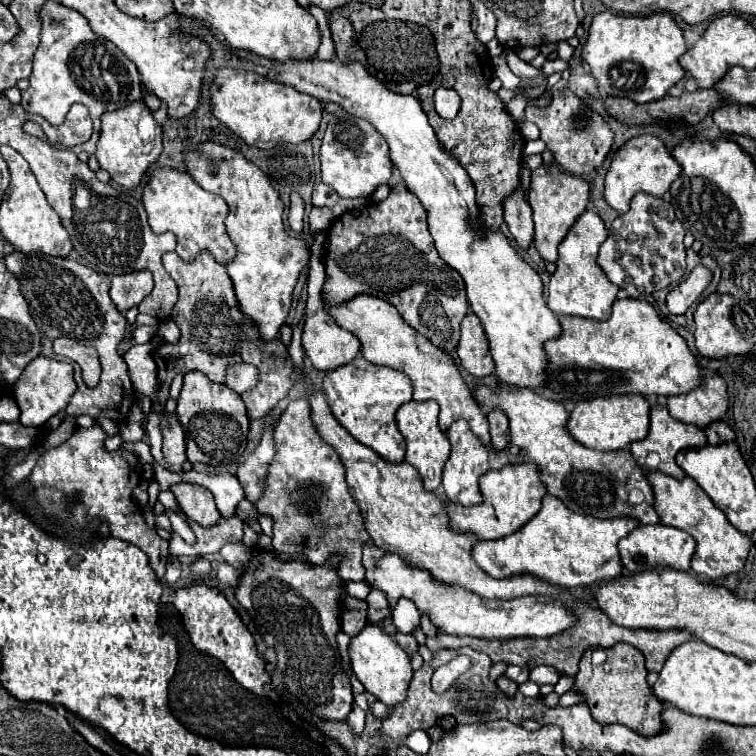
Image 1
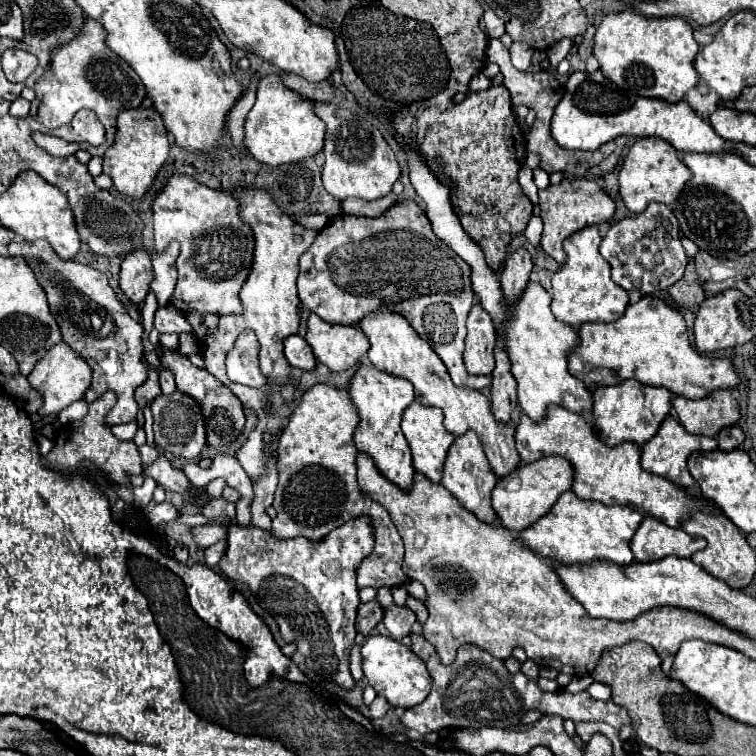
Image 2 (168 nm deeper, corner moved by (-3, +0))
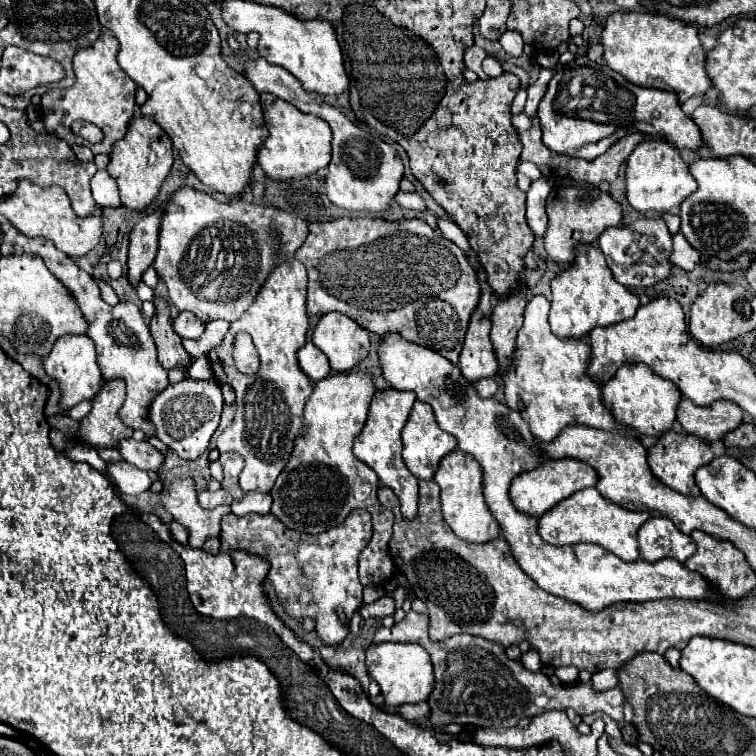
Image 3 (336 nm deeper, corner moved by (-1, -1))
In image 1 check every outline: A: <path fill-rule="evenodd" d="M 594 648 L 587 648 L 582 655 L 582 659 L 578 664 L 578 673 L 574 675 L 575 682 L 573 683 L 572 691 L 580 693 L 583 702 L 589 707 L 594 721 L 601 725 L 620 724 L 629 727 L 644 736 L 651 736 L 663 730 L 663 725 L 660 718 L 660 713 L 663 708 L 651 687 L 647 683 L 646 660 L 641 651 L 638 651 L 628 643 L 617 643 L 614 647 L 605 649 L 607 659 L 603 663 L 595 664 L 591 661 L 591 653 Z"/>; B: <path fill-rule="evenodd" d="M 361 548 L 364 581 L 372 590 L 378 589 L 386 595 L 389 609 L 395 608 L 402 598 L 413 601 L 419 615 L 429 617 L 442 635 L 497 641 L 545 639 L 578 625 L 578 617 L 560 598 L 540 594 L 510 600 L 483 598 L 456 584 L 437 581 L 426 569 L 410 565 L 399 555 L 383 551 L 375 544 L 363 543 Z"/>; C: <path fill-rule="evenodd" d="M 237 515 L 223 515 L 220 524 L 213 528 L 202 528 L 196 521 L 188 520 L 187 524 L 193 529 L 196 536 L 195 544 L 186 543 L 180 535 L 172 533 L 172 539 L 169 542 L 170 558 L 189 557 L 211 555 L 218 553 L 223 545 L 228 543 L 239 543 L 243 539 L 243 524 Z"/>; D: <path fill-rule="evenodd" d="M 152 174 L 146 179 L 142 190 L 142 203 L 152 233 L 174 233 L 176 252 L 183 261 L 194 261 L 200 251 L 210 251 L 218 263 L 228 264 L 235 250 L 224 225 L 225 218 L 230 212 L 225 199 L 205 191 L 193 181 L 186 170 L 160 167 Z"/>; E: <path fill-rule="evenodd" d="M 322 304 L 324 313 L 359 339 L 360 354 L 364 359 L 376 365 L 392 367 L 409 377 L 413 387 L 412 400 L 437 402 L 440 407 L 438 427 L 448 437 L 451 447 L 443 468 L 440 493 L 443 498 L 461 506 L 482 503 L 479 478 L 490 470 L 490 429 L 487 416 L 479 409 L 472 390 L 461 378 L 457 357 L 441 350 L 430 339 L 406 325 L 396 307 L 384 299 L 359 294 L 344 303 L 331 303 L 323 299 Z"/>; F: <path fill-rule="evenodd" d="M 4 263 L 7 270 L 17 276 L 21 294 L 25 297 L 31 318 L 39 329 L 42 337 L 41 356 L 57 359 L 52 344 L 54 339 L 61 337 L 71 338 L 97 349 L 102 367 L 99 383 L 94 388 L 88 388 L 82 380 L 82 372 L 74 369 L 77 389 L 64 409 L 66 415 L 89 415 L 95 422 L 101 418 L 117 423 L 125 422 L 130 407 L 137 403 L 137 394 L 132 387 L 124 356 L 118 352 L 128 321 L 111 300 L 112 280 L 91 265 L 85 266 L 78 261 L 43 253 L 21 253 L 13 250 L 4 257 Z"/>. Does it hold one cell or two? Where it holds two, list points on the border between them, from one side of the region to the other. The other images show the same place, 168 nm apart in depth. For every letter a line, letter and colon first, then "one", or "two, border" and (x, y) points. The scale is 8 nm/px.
A: one
B: one
C: one
D: one
E: two, border (445, 433), (446, 429), (455, 420), (462, 418), (470, 429), (489, 446)
F: one

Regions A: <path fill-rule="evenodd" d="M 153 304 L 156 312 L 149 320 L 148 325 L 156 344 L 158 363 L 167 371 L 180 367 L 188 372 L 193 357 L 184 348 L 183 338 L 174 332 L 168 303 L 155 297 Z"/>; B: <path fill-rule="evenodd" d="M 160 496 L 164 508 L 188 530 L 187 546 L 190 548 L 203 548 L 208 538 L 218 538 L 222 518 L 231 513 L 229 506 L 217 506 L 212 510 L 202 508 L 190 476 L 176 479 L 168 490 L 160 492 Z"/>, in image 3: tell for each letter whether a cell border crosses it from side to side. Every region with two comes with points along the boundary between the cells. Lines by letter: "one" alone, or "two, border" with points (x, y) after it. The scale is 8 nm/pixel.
A: one
B: one

